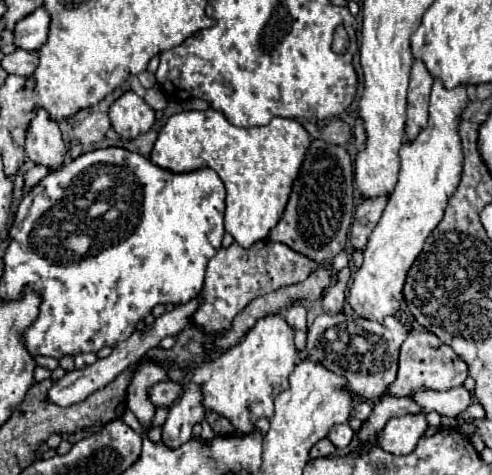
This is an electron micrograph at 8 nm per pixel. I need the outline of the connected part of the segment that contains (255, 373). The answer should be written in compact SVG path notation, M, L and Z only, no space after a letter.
M268 314L260 318L236 346L196 366L190 380L202 384L206 410L216 410L220 416L226 416L236 430L246 434L258 418L274 416L274 398L286 390L288 376L296 362L294 328L280 314Z

